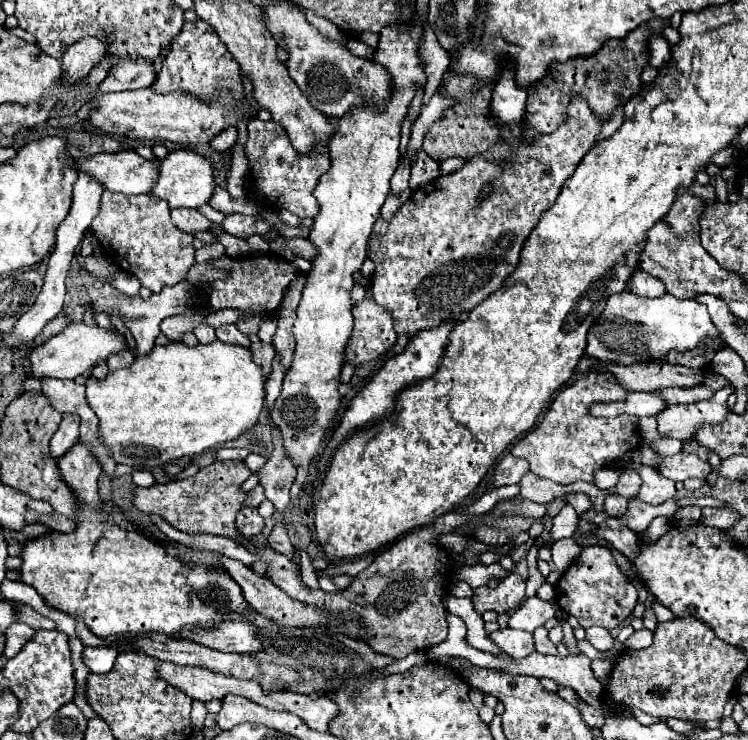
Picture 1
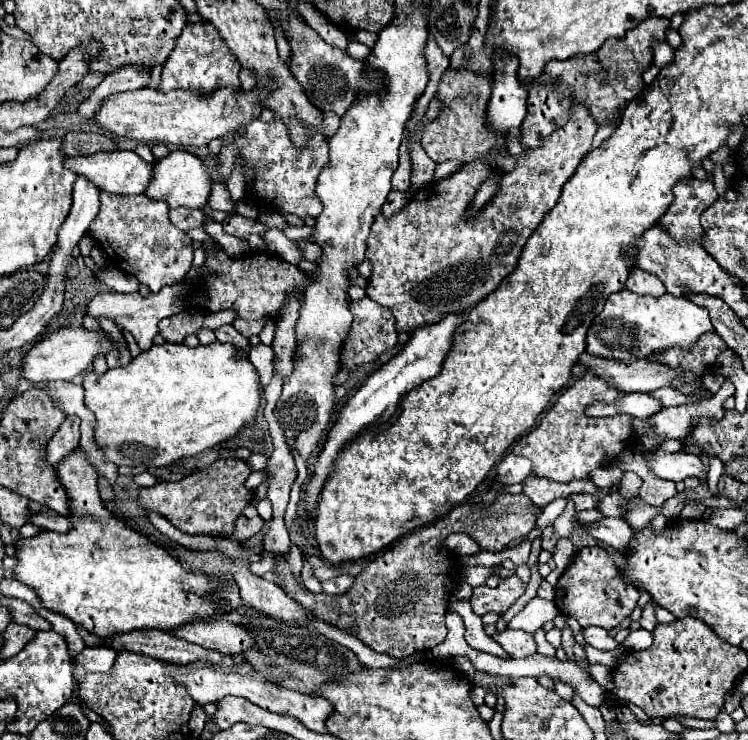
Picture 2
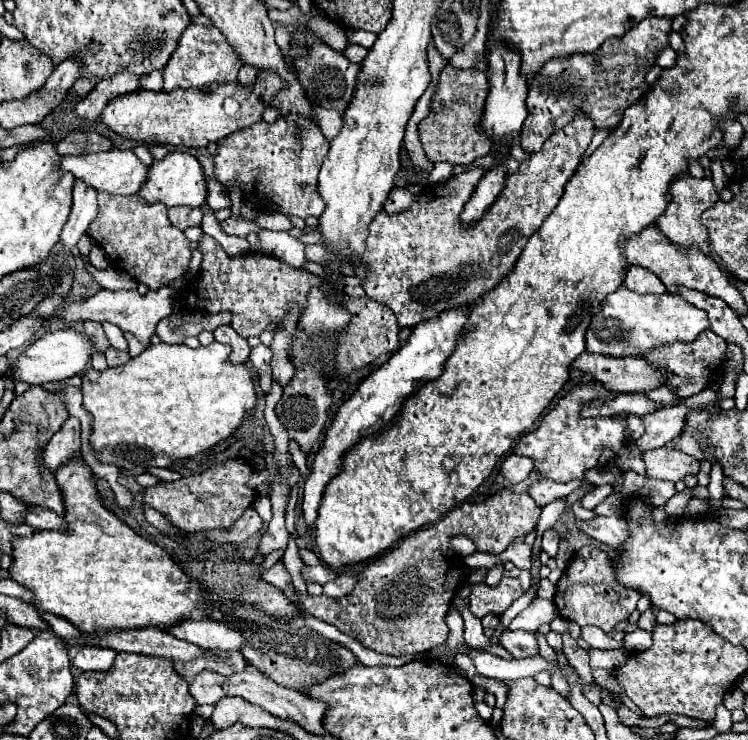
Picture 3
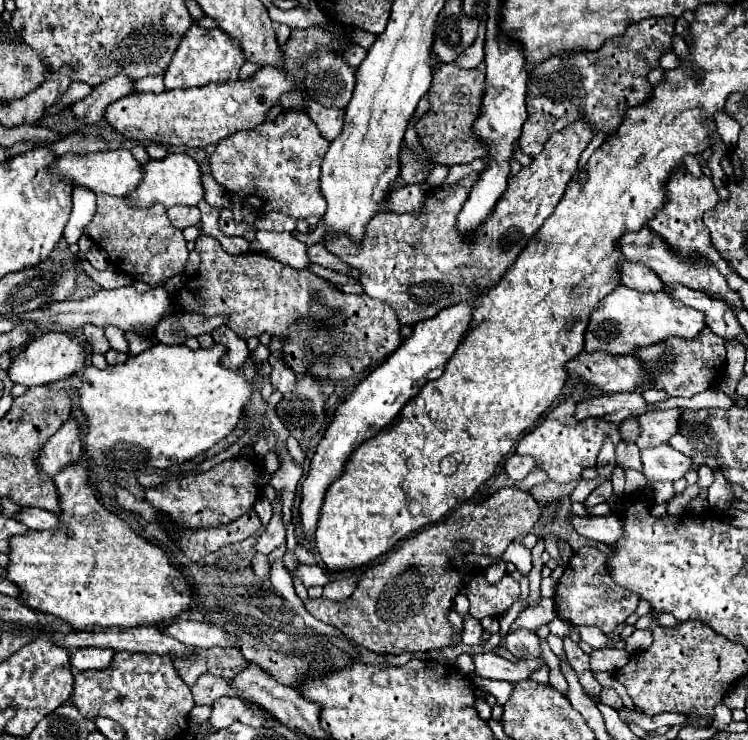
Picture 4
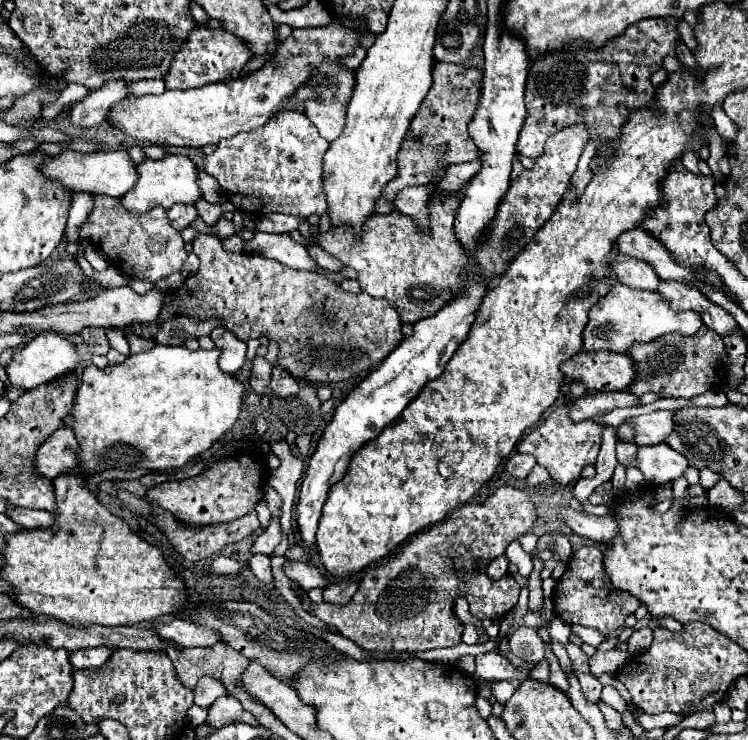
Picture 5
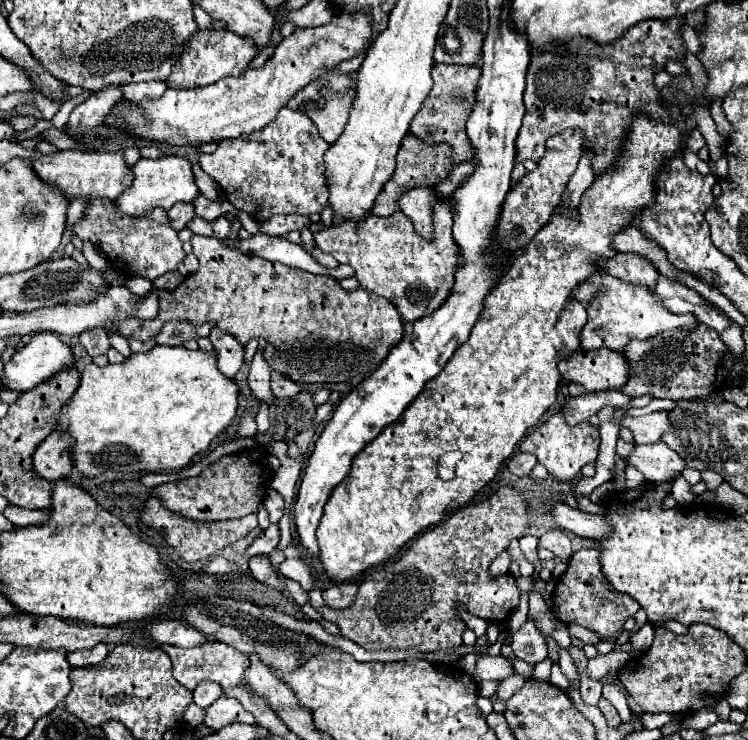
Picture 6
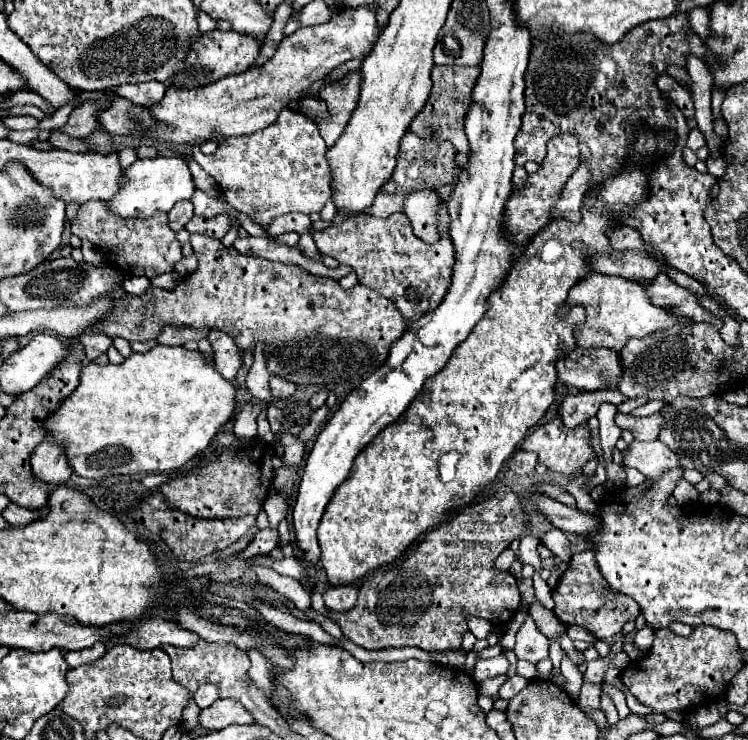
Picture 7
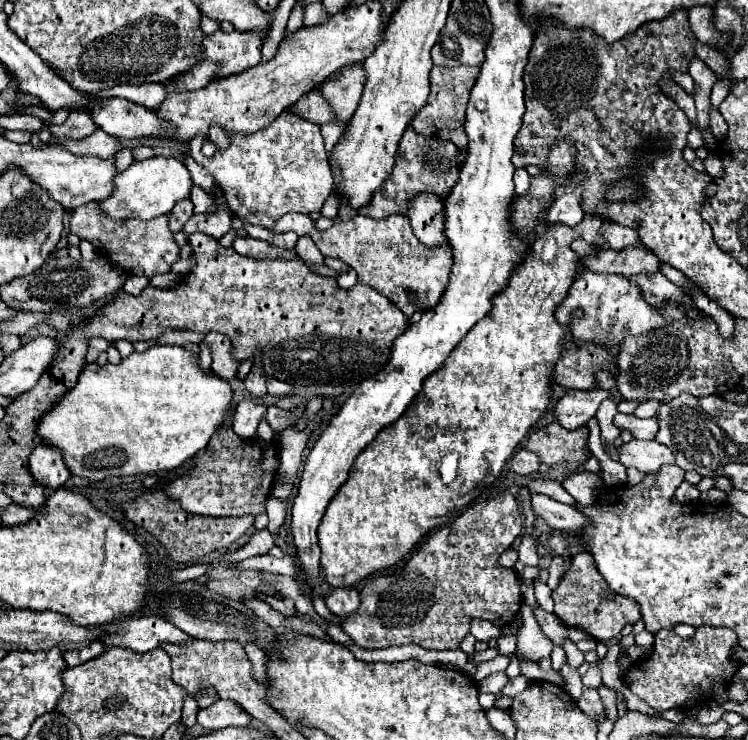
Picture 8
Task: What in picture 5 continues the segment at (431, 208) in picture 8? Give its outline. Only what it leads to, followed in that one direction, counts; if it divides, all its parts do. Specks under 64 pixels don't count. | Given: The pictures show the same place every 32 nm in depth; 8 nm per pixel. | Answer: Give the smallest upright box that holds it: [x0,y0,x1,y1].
[392,186,432,230]

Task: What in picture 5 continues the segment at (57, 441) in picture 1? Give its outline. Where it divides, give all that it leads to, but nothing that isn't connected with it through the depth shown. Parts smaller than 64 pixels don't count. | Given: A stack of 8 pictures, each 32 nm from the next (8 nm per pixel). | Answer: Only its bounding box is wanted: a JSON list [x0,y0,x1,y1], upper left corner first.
[36,424,78,480]

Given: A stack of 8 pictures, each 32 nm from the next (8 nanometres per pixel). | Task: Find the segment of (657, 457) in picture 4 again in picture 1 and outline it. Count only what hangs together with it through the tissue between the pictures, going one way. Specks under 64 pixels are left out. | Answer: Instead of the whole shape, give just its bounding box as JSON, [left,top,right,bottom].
[656,454,712,482]

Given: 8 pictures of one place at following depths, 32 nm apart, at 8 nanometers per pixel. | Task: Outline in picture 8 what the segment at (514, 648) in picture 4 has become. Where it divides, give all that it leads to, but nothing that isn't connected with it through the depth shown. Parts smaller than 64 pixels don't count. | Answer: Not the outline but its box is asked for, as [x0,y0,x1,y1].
[516,604,552,662]

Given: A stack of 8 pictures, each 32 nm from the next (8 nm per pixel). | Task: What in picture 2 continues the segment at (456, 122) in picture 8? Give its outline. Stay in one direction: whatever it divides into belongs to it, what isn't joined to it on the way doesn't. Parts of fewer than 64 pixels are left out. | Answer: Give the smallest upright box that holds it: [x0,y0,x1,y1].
[422,68,498,164]

